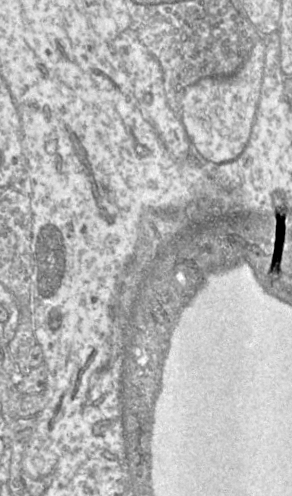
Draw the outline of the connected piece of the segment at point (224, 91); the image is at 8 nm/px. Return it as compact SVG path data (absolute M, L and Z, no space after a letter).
M261 38L235 74L202 78L186 90L180 120L194 146L206 160L213 163L232 161L247 145L260 98L265 51L264 38Z

